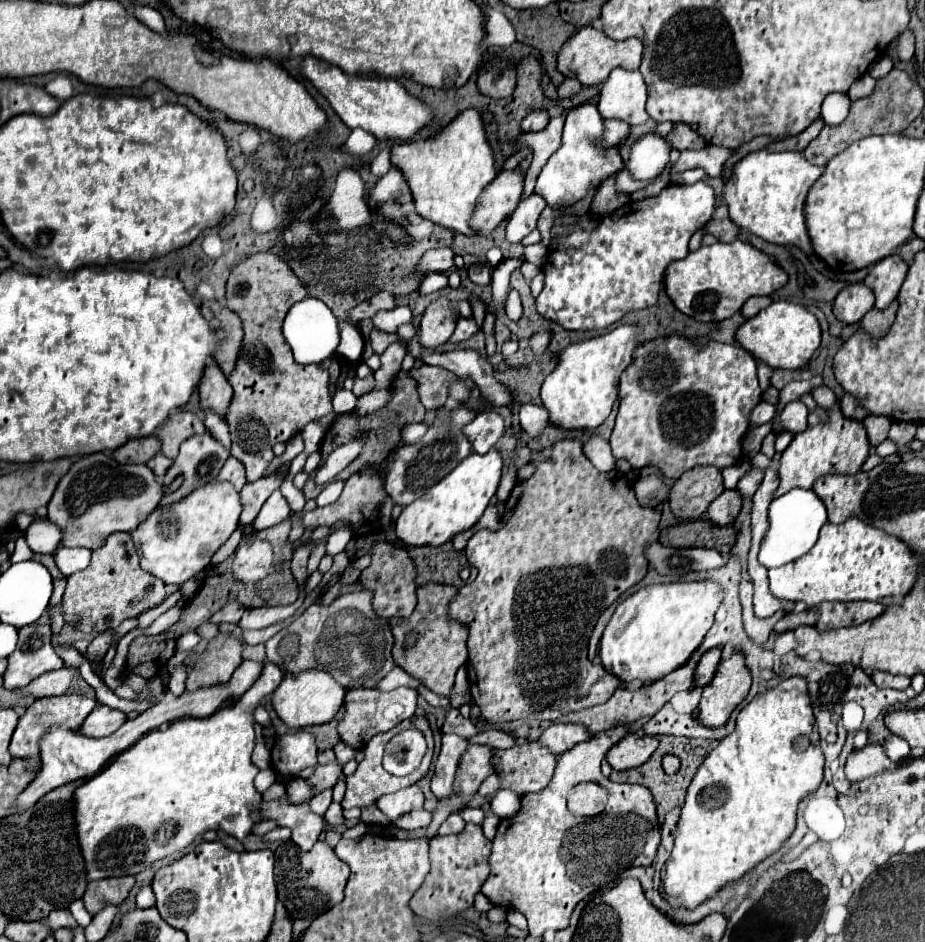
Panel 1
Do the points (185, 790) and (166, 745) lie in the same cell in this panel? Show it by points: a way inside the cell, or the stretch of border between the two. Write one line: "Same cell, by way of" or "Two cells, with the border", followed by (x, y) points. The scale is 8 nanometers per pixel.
Same cell, by way of (168, 768)

